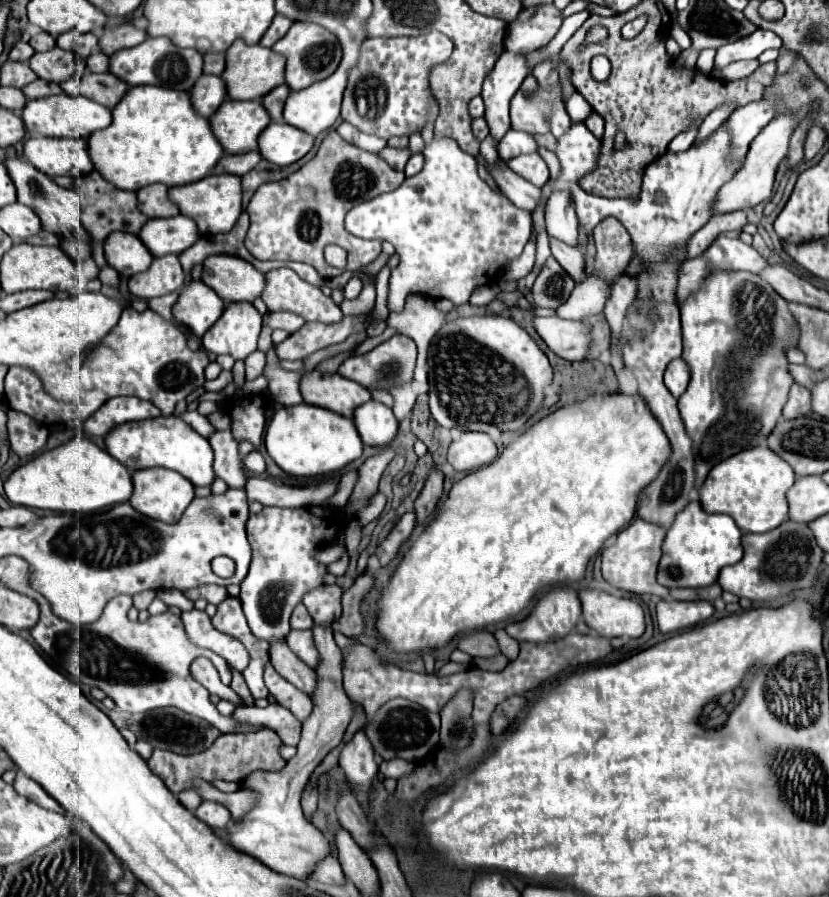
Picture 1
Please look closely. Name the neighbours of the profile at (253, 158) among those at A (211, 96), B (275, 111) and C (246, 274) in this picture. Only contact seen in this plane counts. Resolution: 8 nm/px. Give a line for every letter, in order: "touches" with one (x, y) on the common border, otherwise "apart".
A: apart
B: apart
C: apart

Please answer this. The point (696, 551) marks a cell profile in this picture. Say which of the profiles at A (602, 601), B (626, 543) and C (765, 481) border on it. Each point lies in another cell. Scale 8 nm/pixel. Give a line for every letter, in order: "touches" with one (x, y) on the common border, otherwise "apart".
A: apart
B: touches (659, 561)
C: touches (720, 513)

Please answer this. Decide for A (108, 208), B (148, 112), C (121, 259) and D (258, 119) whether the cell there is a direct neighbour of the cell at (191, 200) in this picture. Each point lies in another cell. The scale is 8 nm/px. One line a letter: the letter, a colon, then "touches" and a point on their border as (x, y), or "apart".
A: apart
B: touches (190, 182)
C: apart
D: apart

